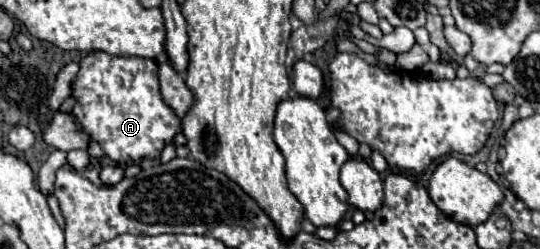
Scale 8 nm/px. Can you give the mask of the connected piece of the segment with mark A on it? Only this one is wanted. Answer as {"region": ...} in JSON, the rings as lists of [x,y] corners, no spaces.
{"region":[[[97,51],[83,57],[79,65],[81,71],[73,81],[73,97],[77,97],[73,115],[89,137],[119,165],[159,157],[163,145],[181,131],[181,119],[161,99],[157,63],[145,57],[113,57]]]}

